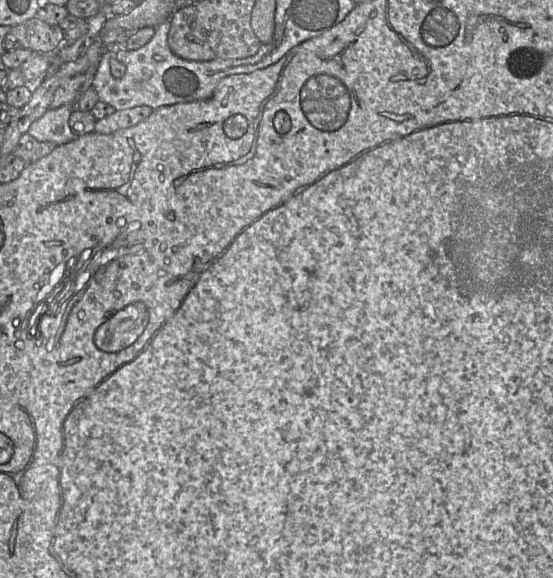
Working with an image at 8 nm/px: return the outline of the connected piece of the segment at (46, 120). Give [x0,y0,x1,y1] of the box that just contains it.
[27,105,75,146]

